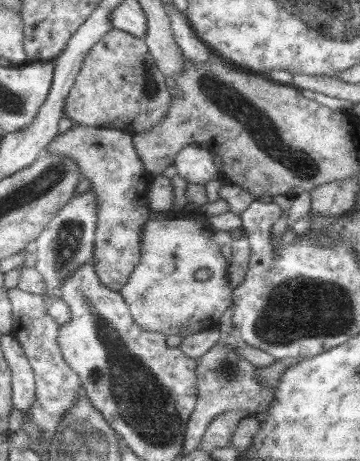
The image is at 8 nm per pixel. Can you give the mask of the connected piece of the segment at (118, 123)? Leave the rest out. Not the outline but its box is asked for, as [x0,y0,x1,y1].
[64,28,172,136]

